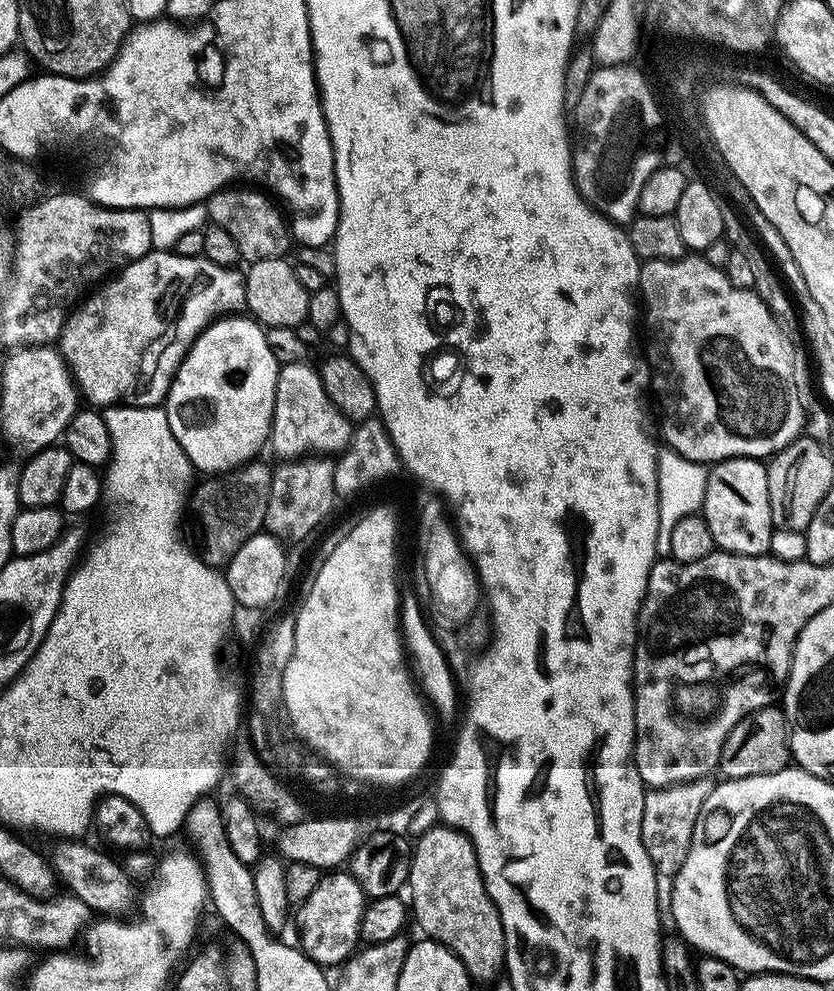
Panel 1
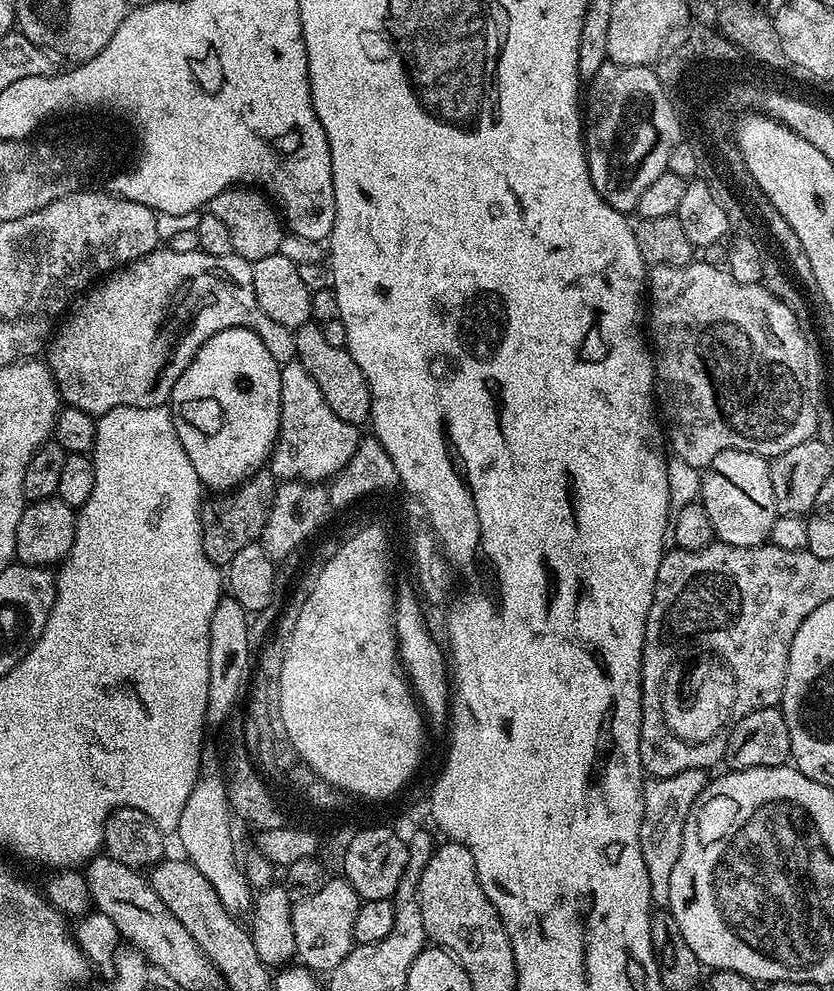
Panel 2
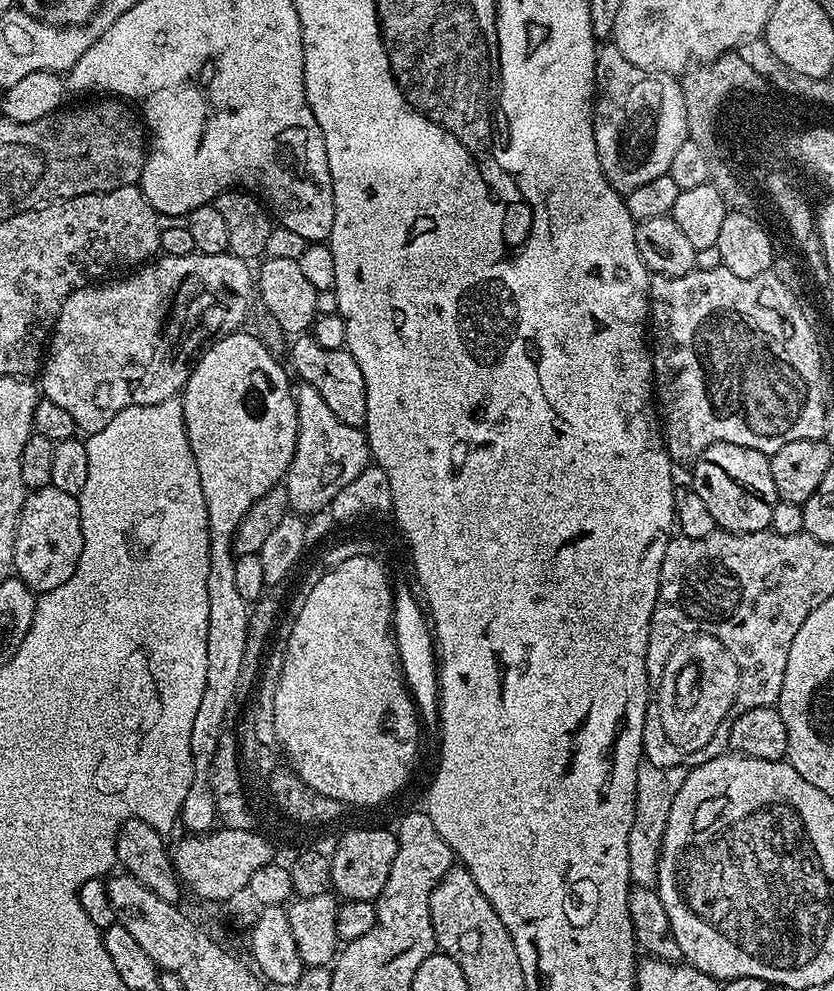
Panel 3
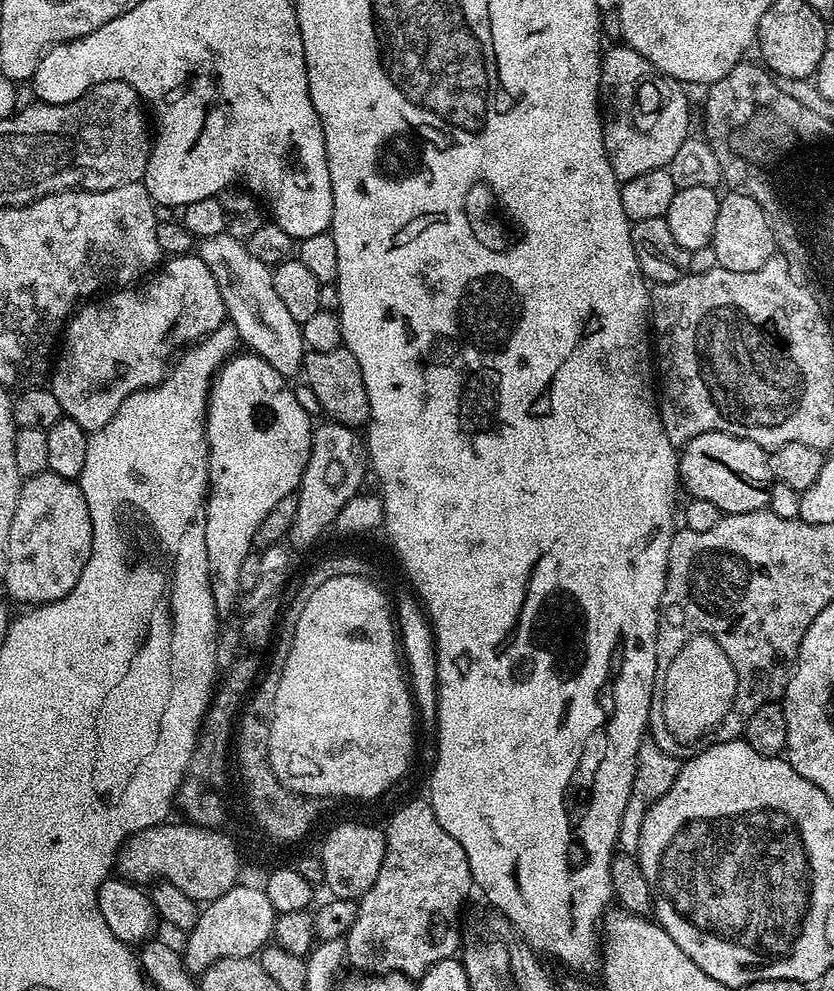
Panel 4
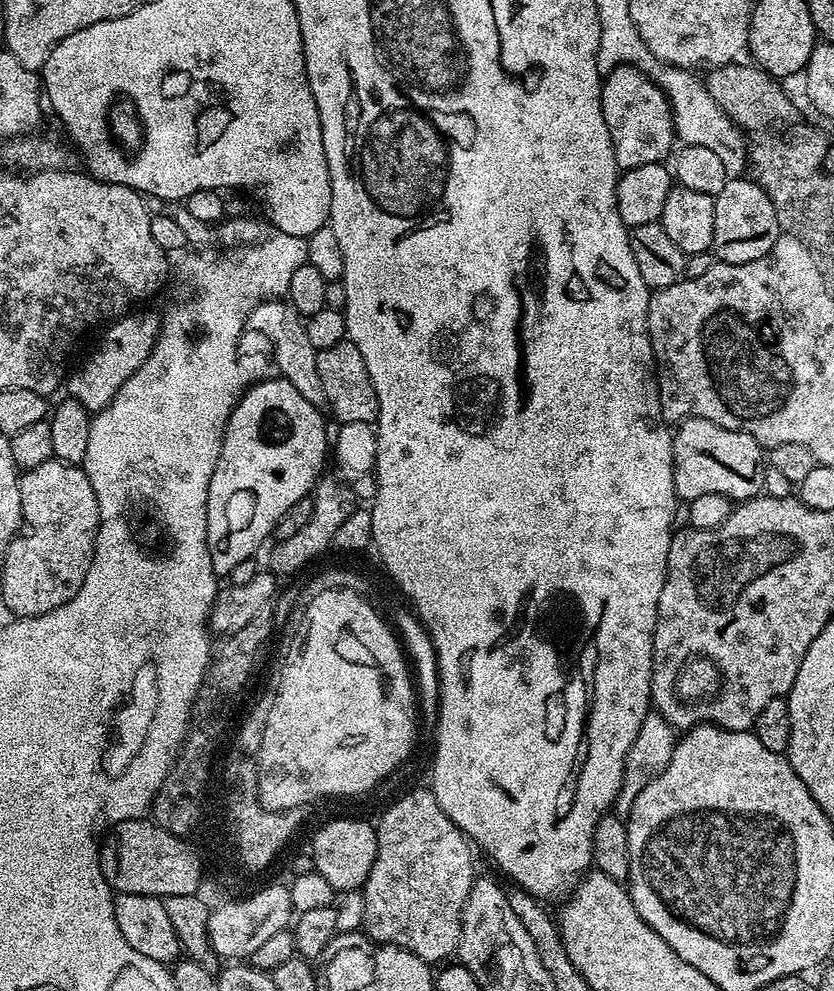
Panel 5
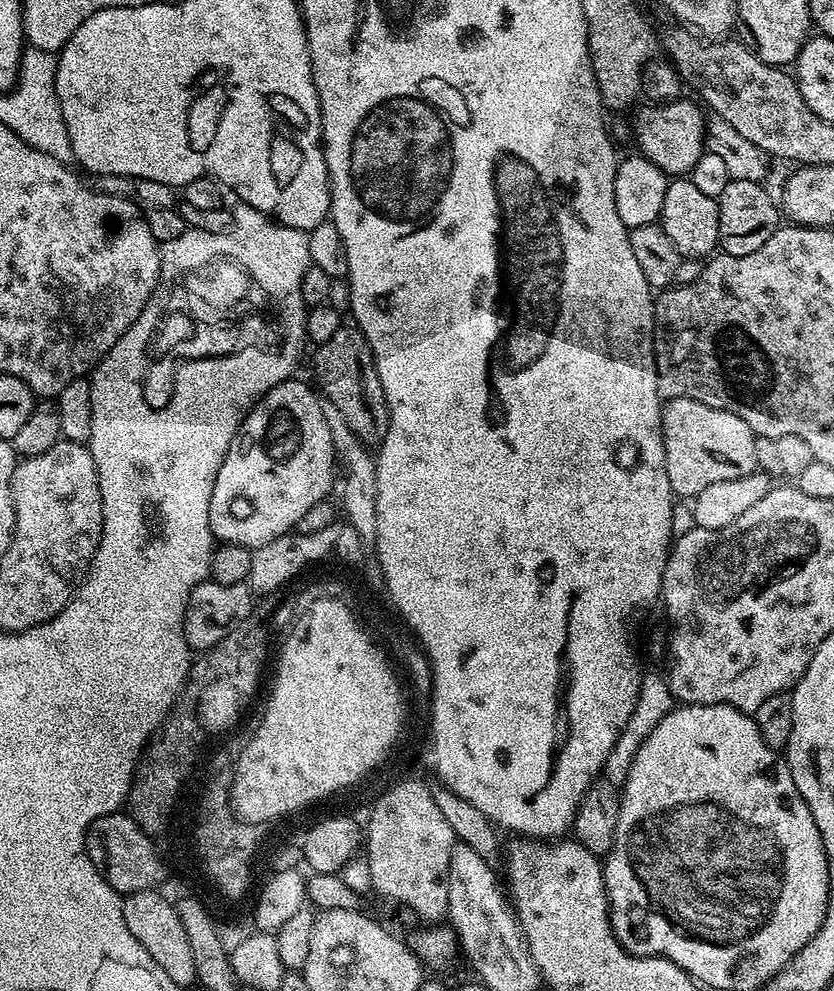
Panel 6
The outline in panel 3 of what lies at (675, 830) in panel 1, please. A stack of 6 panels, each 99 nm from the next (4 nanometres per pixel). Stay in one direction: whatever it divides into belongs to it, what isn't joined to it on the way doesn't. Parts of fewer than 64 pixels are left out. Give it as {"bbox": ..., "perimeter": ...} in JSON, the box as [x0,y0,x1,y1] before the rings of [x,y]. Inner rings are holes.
{"bbox":[626,763,689,889],"perimeter":[[[641,763],[638,770],[638,786],[636,787],[636,813],[630,826],[630,838],[626,846],[630,854],[630,878],[638,888],[655,889],[658,878],[658,862],[662,838],[666,834],[666,822],[670,818],[670,806],[674,806],[674,798],[678,798],[678,790],[682,790],[682,782],[686,782],[689,769],[683,763],[674,766],[654,766]]]}

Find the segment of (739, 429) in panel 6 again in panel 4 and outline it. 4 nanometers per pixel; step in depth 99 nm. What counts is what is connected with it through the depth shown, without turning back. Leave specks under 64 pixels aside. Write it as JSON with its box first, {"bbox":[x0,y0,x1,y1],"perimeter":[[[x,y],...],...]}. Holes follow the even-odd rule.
{"bbox":[678,432,774,516],"perimeter":[[[703,432],[683,445],[678,456],[680,484],[694,500],[714,502],[721,514],[733,516],[747,512],[762,512],[769,507],[774,483],[770,474],[768,452],[758,442],[721,432]]]}

